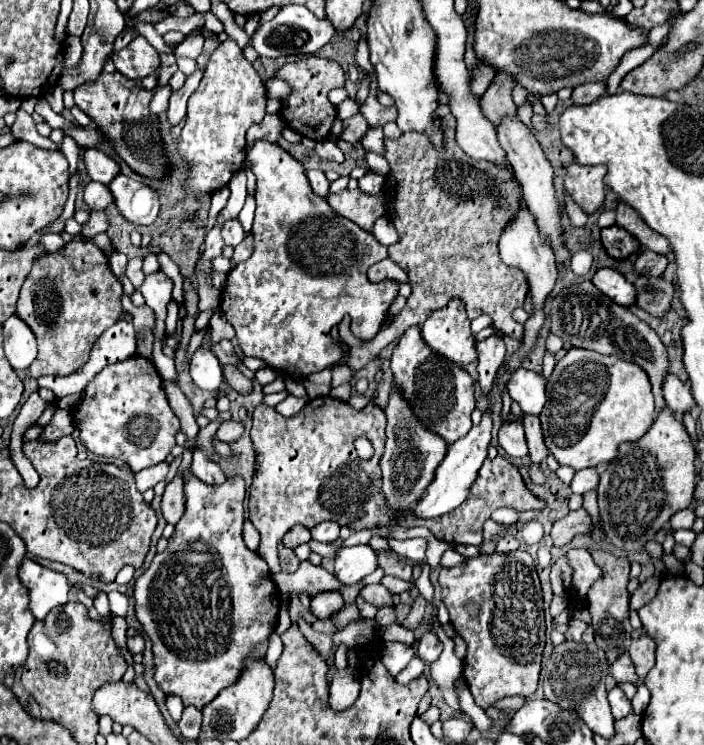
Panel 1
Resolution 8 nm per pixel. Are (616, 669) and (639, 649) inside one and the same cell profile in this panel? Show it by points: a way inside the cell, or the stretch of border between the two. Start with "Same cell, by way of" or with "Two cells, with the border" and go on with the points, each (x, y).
Two cells, with the border (627, 652), (630, 654), (632, 663), (634, 664), (636, 675), (638, 676), (638, 684)

